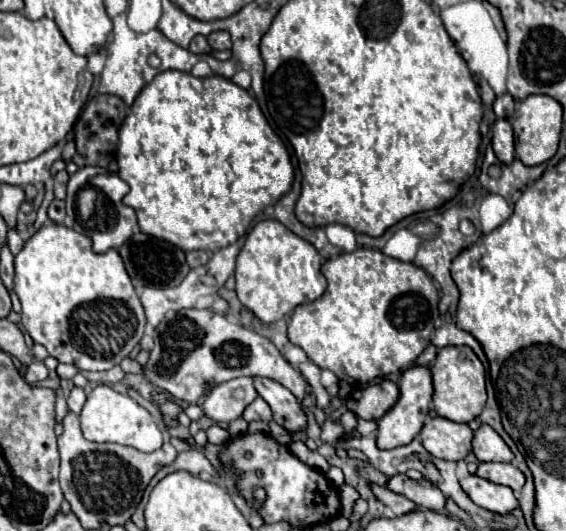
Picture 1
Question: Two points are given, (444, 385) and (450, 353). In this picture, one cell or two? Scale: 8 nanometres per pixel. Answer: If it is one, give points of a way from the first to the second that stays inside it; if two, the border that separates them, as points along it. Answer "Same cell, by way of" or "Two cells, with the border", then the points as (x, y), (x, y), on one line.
Same cell, by way of (438, 372)

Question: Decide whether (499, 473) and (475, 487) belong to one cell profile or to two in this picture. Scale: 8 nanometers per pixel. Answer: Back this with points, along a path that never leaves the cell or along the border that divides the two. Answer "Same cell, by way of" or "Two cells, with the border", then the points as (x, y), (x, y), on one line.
Two cells, with the border (477, 473), (477, 476), (485, 478), (485, 480), (490, 480), (495, 484), (508, 486), (514, 492), (514, 495), (517, 496)

